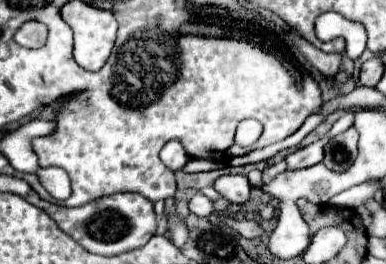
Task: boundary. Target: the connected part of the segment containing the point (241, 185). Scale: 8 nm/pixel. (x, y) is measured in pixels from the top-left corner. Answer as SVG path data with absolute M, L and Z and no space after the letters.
M220 176L212 186L222 198L234 204L244 204L250 196L250 184L246 176Z

